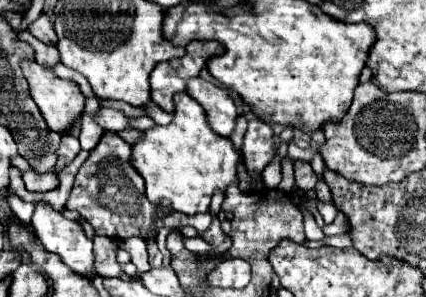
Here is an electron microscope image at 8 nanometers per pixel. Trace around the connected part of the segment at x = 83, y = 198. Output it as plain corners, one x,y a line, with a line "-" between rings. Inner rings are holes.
103,133
101,141
93,151
89,151
87,161
81,165
75,185
71,189
71,195
67,199
67,209
77,211
81,217
85,217
97,235
105,237
117,237
117,239
127,239
127,237
141,237
147,241
147,251
149,251
149,263
153,267
161,265
161,251
157,247
155,239
147,239
147,231
151,229
151,223
155,223
155,229
161,227
181,227
189,225
191,219
183,213
171,211
163,215
163,219
155,219
155,209
149,203
149,199
143,195
145,191
145,181
143,177
135,171
131,165
131,145
121,139
117,133

